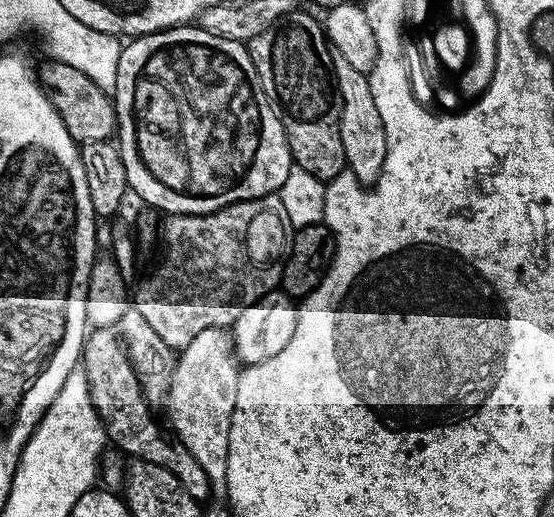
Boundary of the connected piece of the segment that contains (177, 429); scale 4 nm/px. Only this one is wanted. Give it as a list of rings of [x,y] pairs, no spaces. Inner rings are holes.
[[[208,328],[200,332],[200,336],[192,336],[192,344],[188,344],[177,355],[175,371],[171,384],[164,390],[166,396],[166,418],[170,421],[169,429],[175,438],[196,456],[196,464],[204,468],[206,478],[210,482],[210,493],[216,499],[226,498],[226,473],[228,472],[228,432],[232,428],[232,412],[236,408],[236,388],[240,363],[232,349],[232,338],[225,329]]]

